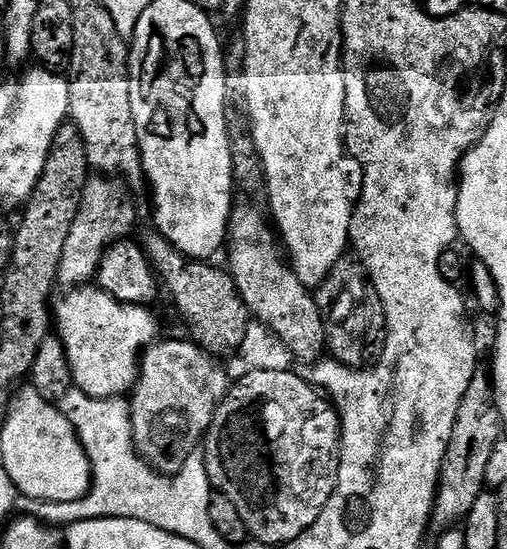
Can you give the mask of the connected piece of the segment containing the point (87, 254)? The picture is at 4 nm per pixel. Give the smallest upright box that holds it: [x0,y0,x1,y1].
[58,175,138,287]

